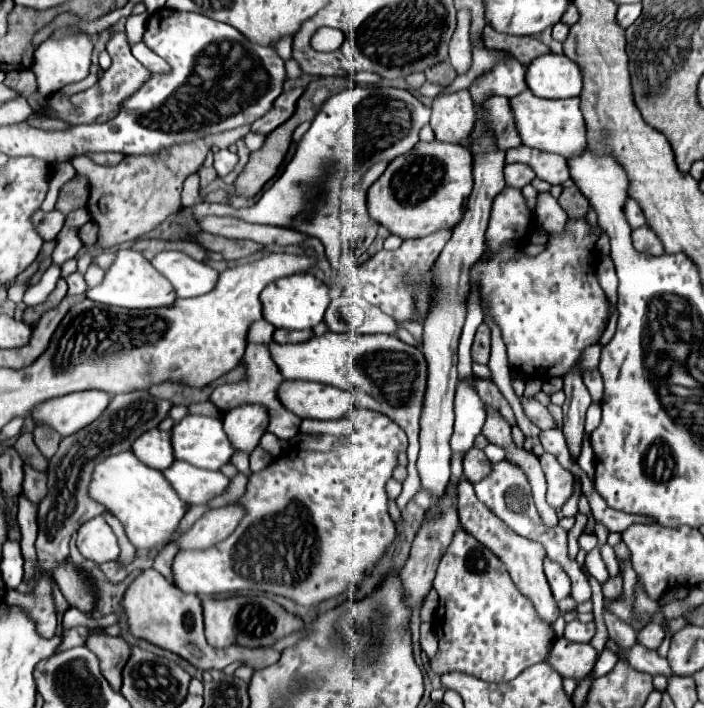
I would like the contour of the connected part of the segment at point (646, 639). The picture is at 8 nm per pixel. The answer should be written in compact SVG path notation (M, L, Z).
M650 623L648 627L644 627L638 633L638 643L642 643L648 649L657 650L662 645L662 641L664 641L664 635L666 633L658 623Z

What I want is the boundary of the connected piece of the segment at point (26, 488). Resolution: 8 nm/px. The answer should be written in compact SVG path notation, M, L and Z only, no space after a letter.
M24 463L24 481L22 481L22 495L32 501L32 503L40 503L40 499L44 499L46 495L46 473L40 473L36 469L32 469L28 463Z

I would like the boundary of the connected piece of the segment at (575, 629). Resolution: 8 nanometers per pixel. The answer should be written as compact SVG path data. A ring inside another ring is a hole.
M570 621L570 623L566 625L564 637L566 637L568 641L574 641L574 643L590 643L592 637L594 637L594 621L590 621L590 623Z

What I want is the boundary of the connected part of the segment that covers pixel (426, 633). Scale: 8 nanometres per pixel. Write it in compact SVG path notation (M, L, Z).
M428 622L420 624L420 647L428 657L434 657L436 653L436 633L434 626Z

